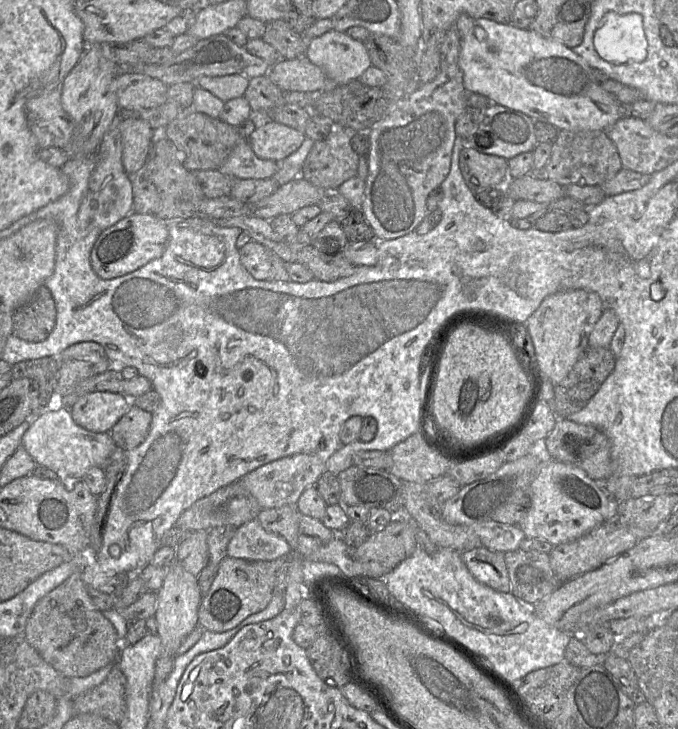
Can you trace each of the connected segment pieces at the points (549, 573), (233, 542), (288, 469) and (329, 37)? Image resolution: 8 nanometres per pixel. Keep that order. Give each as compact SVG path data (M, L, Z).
M517 549L505 552L504 558L510 592L519 600L536 603L563 583L554 573L548 553Z
M255 518L235 529L227 545L227 556L249 561L270 561L291 556L288 542L266 531Z
M295 454L260 466L238 481L242 481L246 489L255 497L261 509L296 505L303 491L309 486L315 486L321 474L326 471L326 462L316 455Z
M334 29L308 40L305 56L338 84L358 80L372 65L364 42Z

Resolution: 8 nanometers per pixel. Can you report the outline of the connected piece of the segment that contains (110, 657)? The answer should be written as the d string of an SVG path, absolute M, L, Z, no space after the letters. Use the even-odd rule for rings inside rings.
M81 568L36 604L27 621L24 638L48 664L67 678L86 677L108 664L115 663L121 650L114 626L105 618L103 612L94 606L88 595Z

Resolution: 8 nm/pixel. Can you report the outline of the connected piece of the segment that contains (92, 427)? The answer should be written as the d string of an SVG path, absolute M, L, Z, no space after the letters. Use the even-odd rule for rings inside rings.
M98 391L79 397L70 410L79 426L91 432L104 433L111 431L131 405L131 399L122 393Z

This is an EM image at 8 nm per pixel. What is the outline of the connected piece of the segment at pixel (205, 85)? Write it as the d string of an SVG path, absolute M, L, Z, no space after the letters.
M238 74L214 77L203 76L197 78L193 84L195 87L209 91L225 103L231 99L243 97L249 80Z

